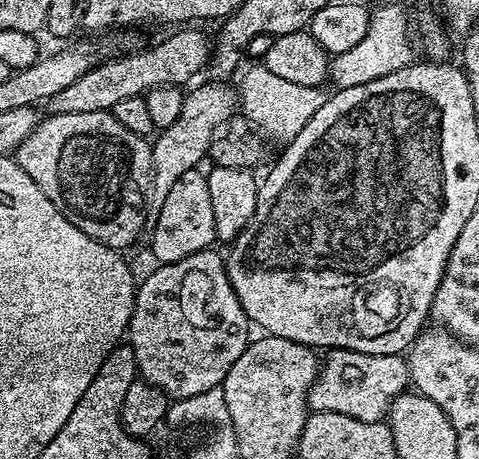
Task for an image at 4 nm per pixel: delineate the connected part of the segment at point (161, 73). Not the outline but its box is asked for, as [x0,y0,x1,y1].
[46,27,210,114]

